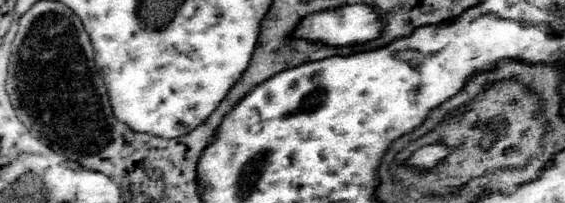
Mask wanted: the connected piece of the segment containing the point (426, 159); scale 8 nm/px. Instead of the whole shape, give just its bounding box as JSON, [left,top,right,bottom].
[409,146,447,168]

